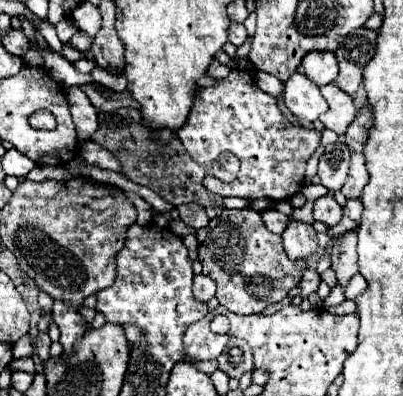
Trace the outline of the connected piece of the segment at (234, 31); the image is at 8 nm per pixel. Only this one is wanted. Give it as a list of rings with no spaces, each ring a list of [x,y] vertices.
[[[231,22],[231,26],[229,26],[229,42],[235,44],[235,46],[239,46],[239,44],[245,42],[245,38],[247,38],[245,26],[239,24],[239,22]]]

